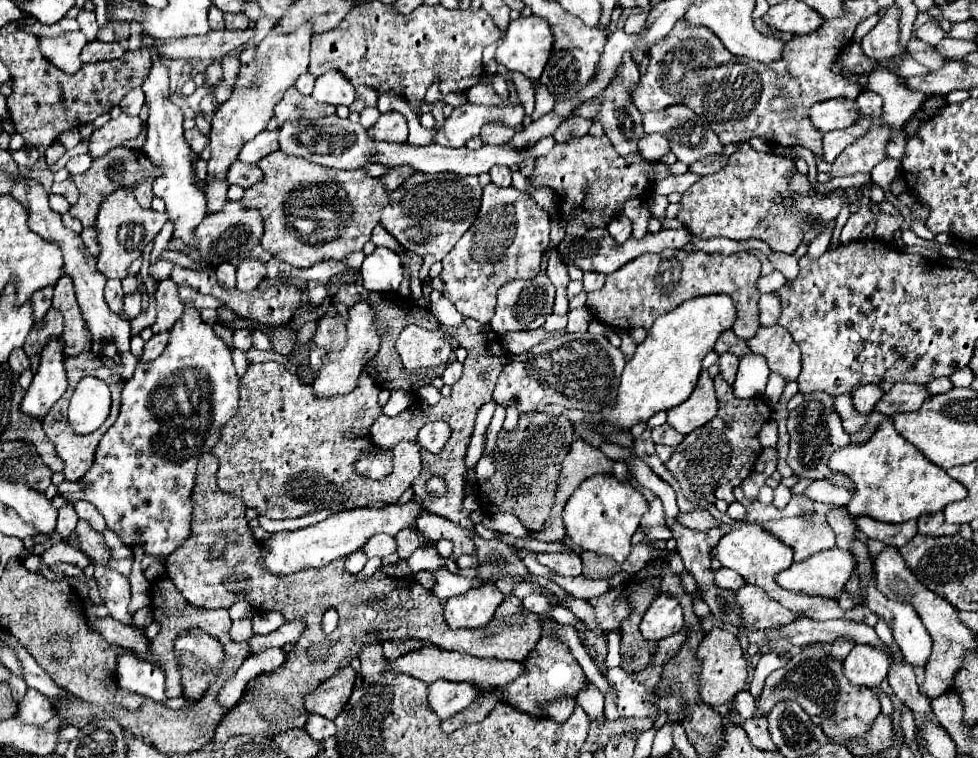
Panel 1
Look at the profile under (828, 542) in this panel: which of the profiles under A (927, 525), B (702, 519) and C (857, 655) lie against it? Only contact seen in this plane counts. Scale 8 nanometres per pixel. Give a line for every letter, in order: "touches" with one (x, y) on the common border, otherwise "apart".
A: apart
B: apart
C: apart

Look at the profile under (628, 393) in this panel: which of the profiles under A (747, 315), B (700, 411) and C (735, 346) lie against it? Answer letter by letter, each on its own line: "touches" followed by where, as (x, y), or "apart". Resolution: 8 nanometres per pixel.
A: touches (699, 296)
B: touches (690, 393)
C: touches (718, 336)

